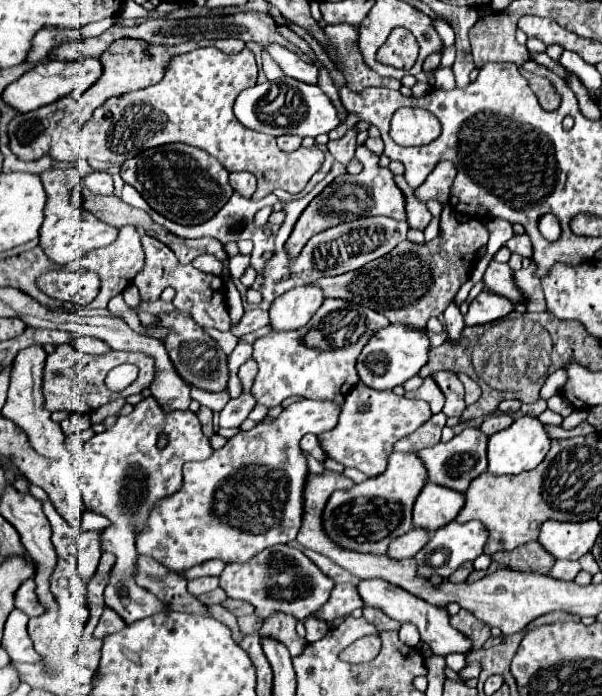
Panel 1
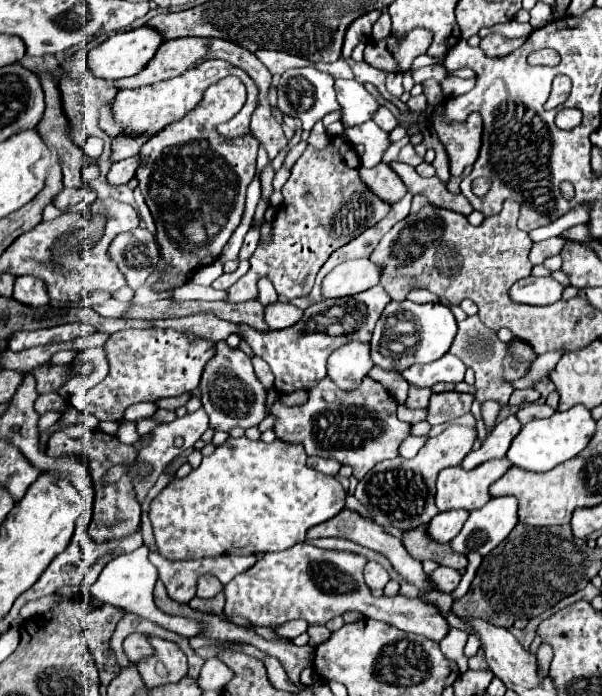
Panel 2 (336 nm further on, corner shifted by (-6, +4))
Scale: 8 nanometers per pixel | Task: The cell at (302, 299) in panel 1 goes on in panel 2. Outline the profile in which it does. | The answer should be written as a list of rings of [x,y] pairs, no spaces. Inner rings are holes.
[[[369,259],[345,261],[337,265],[321,283],[323,299],[357,295],[379,283],[379,267]]]

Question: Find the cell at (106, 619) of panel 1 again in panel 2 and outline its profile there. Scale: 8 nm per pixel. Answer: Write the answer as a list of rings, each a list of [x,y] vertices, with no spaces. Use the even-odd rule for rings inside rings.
[[[131,633],[131,635],[123,641],[123,649],[125,649],[129,661],[135,661],[135,663],[137,663],[141,657],[151,655],[151,645],[147,645],[145,635],[141,635],[141,633]]]

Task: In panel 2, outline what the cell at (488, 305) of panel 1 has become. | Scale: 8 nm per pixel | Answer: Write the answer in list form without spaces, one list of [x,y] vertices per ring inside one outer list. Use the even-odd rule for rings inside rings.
[[[525,277],[509,289],[509,297],[525,305],[551,305],[561,299],[561,291],[563,285],[551,277]]]

